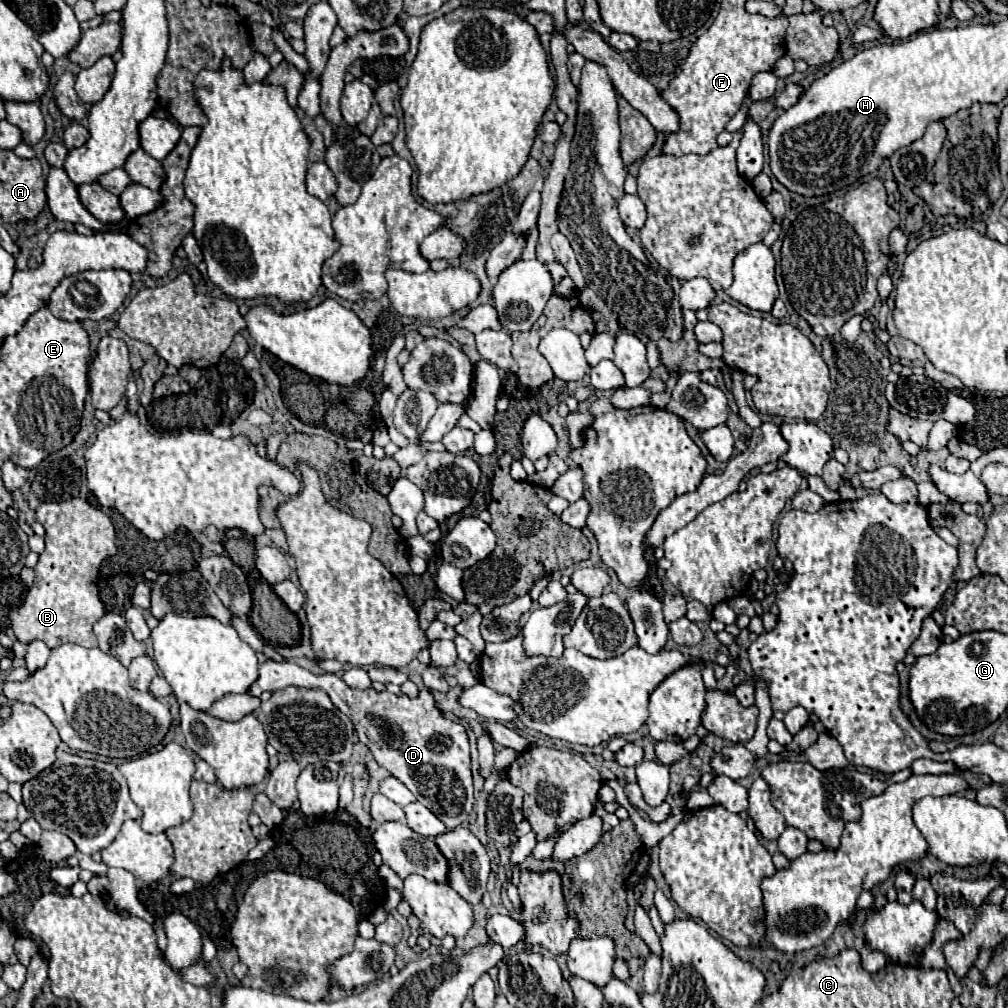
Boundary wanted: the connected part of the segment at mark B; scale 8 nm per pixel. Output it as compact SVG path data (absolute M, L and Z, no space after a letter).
M84 499L42 503L36 509L36 521L46 529L46 549L34 567L36 581L24 603L10 611L16 639L20 643L32 643L40 639L50 649L62 643L96 647L92 625L105 614L105 607L98 597L96 579L102 561L118 553L114 543L114 525L104 511L94 509Z

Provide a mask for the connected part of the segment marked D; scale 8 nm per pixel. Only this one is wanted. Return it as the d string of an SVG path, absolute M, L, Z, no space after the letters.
M266 661L260 665L260 677L258 681L252 685L250 693L252 695L260 695L264 691L278 691L284 687L300 687L300 689L322 689L328 693L328 697L332 699L332 703L350 717L350 721L354 723L360 741L374 753L378 765L382 765L384 769L388 769L396 779L400 779L414 795L416 799L428 807L448 829L460 827L474 805L474 795L472 795L472 771L470 771L470 745L468 745L468 735L464 725L446 719L440 709L436 707L436 701L432 697L430 691L420 691L420 695L416 699L410 699L406 695L392 695L388 691L374 691L374 689L350 689L338 675L334 673L312 673L308 669L302 669L296 663L284 661L284 663L276 663L276 661Z

